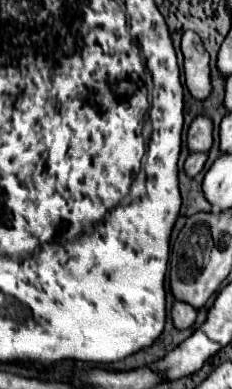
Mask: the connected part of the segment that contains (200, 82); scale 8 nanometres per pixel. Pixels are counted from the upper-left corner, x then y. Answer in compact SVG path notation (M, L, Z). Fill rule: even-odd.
M191 30L183 32L181 52L183 52L185 86L195 100L205 100L211 94L211 78L209 78L209 54L203 48L201 38Z

